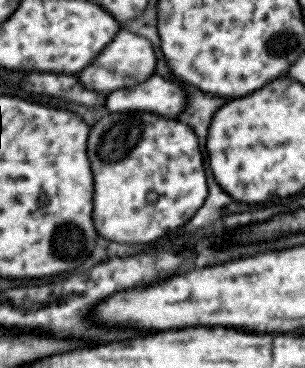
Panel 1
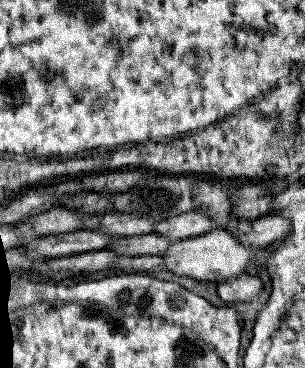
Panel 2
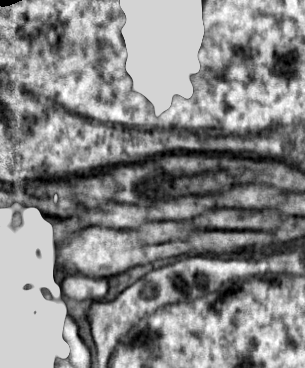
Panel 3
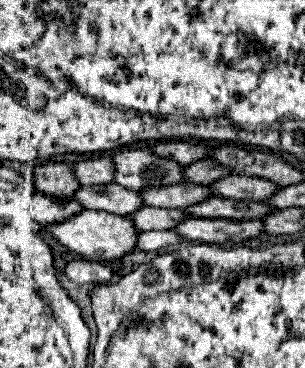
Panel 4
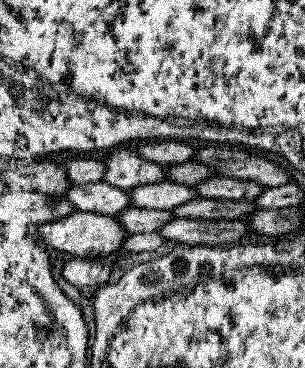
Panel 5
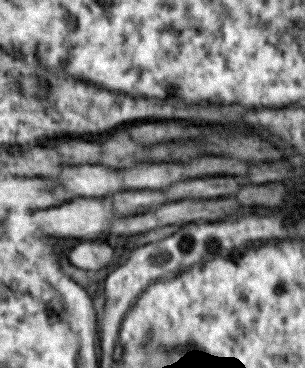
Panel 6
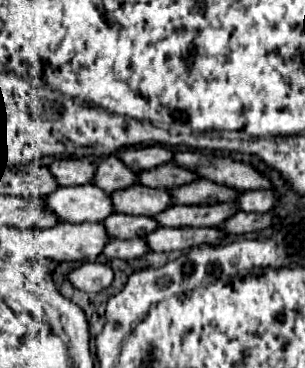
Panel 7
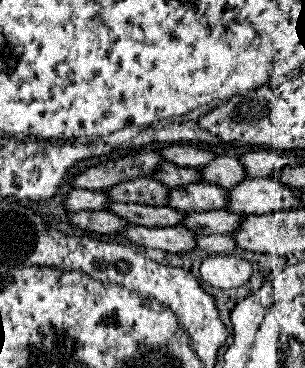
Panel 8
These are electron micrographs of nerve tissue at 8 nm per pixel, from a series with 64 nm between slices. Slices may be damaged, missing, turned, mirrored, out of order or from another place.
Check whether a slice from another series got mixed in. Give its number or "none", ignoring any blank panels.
1

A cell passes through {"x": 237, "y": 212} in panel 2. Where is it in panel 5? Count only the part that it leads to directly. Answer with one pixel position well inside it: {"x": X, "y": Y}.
{"x": 46, "y": 177}

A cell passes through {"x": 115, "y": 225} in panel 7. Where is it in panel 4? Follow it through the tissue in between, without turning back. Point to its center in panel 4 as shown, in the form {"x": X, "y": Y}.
{"x": 149, "y": 219}

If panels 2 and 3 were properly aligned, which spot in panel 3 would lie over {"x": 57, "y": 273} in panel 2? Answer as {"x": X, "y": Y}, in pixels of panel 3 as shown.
{"x": 264, "y": 247}

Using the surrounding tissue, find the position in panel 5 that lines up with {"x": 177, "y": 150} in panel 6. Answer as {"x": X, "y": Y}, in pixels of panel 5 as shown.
{"x": 174, "y": 171}

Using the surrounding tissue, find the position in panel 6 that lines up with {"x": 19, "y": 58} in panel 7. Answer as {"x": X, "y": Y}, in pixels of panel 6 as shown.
{"x": 11, "y": 38}

